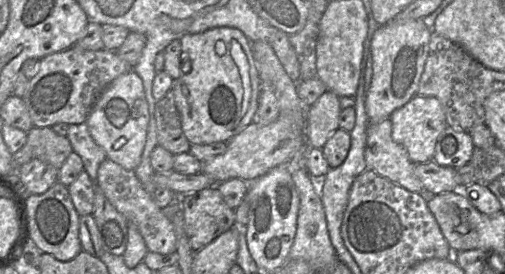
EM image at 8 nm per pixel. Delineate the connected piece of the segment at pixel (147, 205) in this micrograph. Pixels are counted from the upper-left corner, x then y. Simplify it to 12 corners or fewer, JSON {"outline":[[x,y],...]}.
{"outline":[[106,158],[95,184],[148,251],[176,252],[168,219],[134,170]]}

